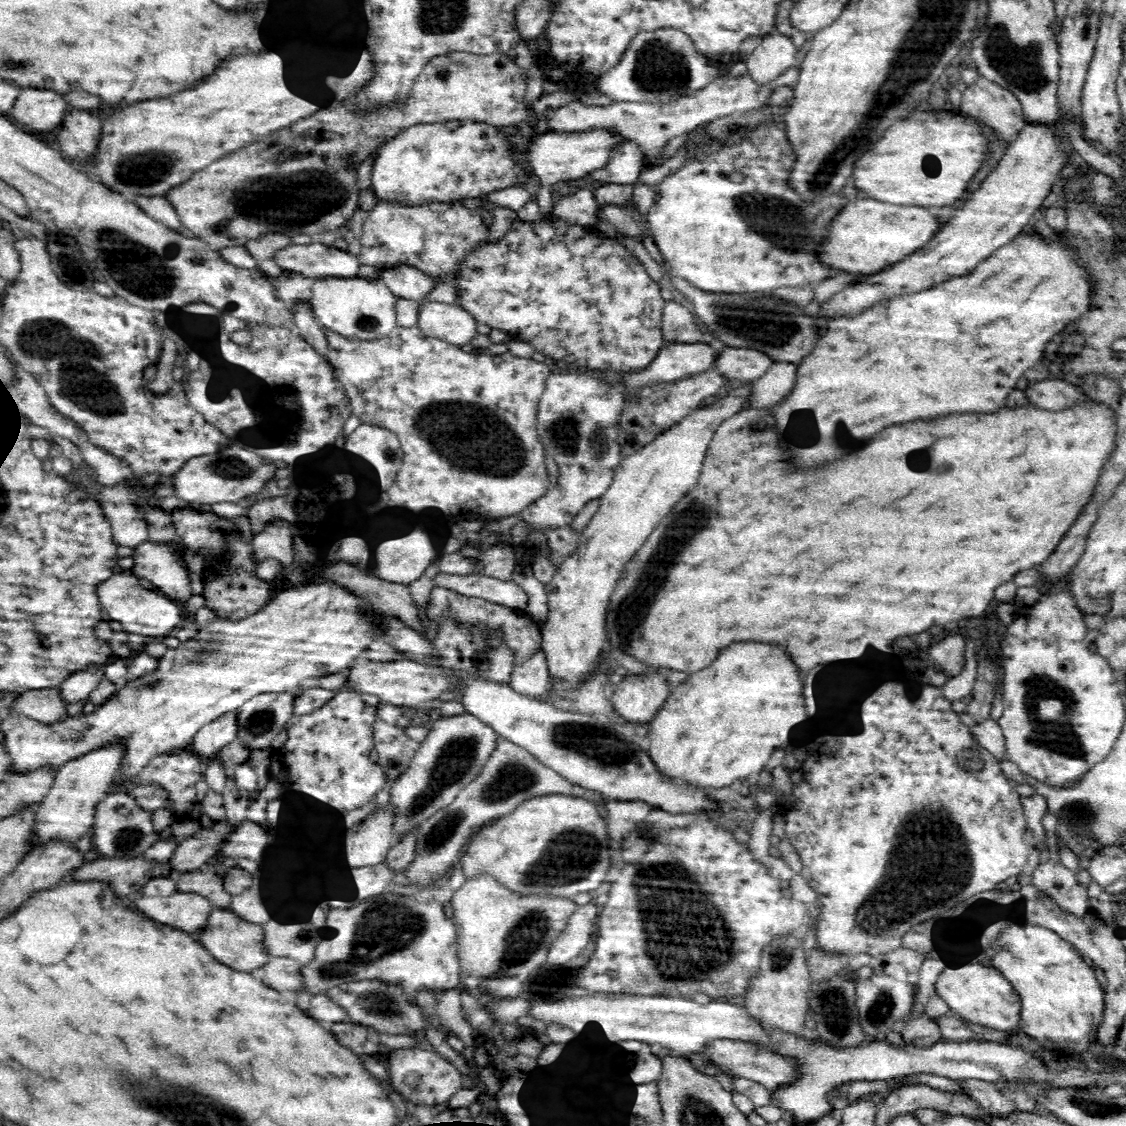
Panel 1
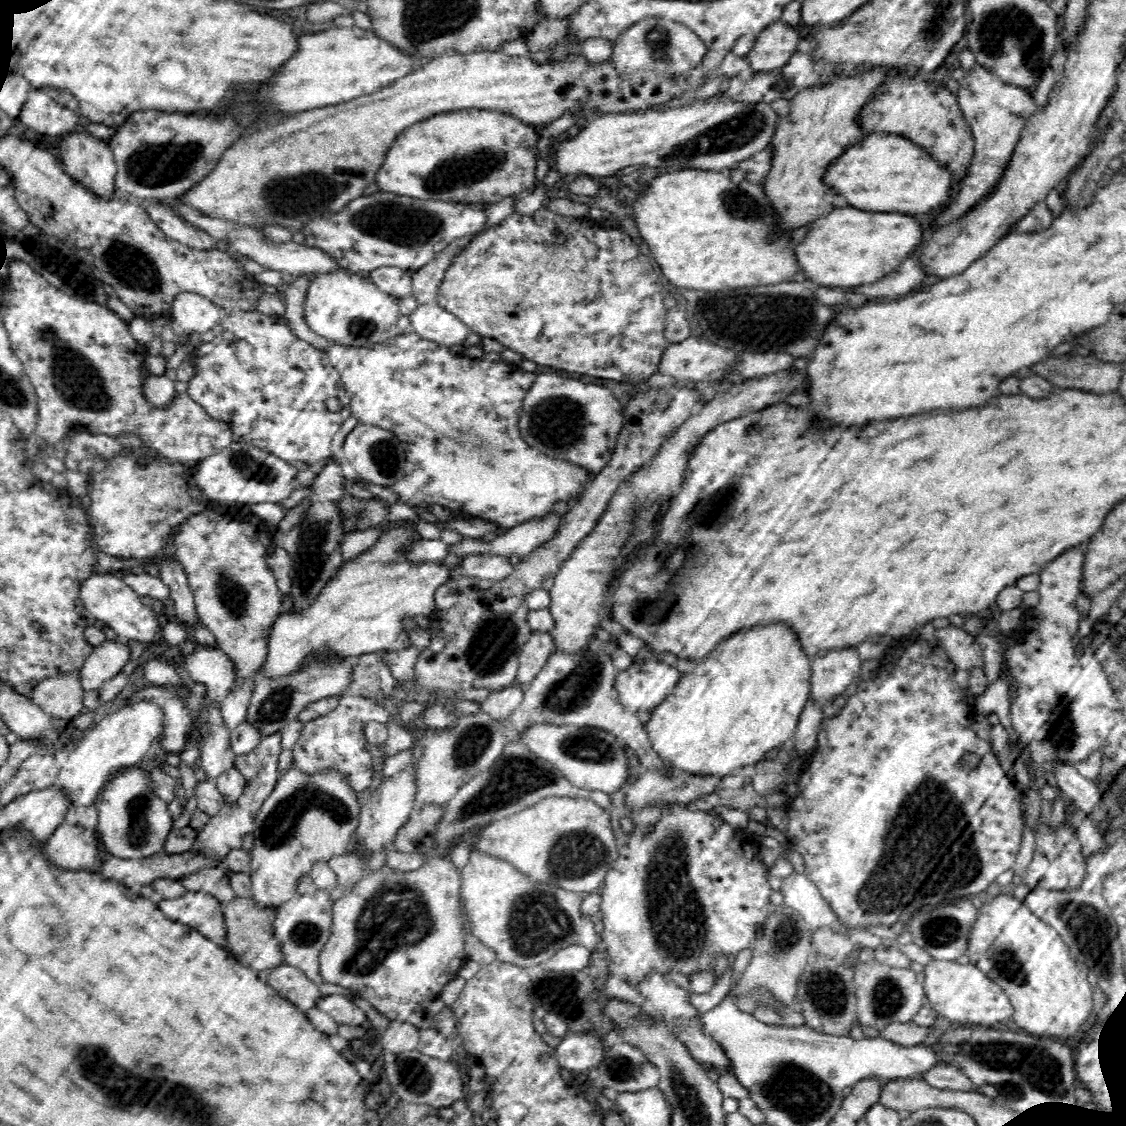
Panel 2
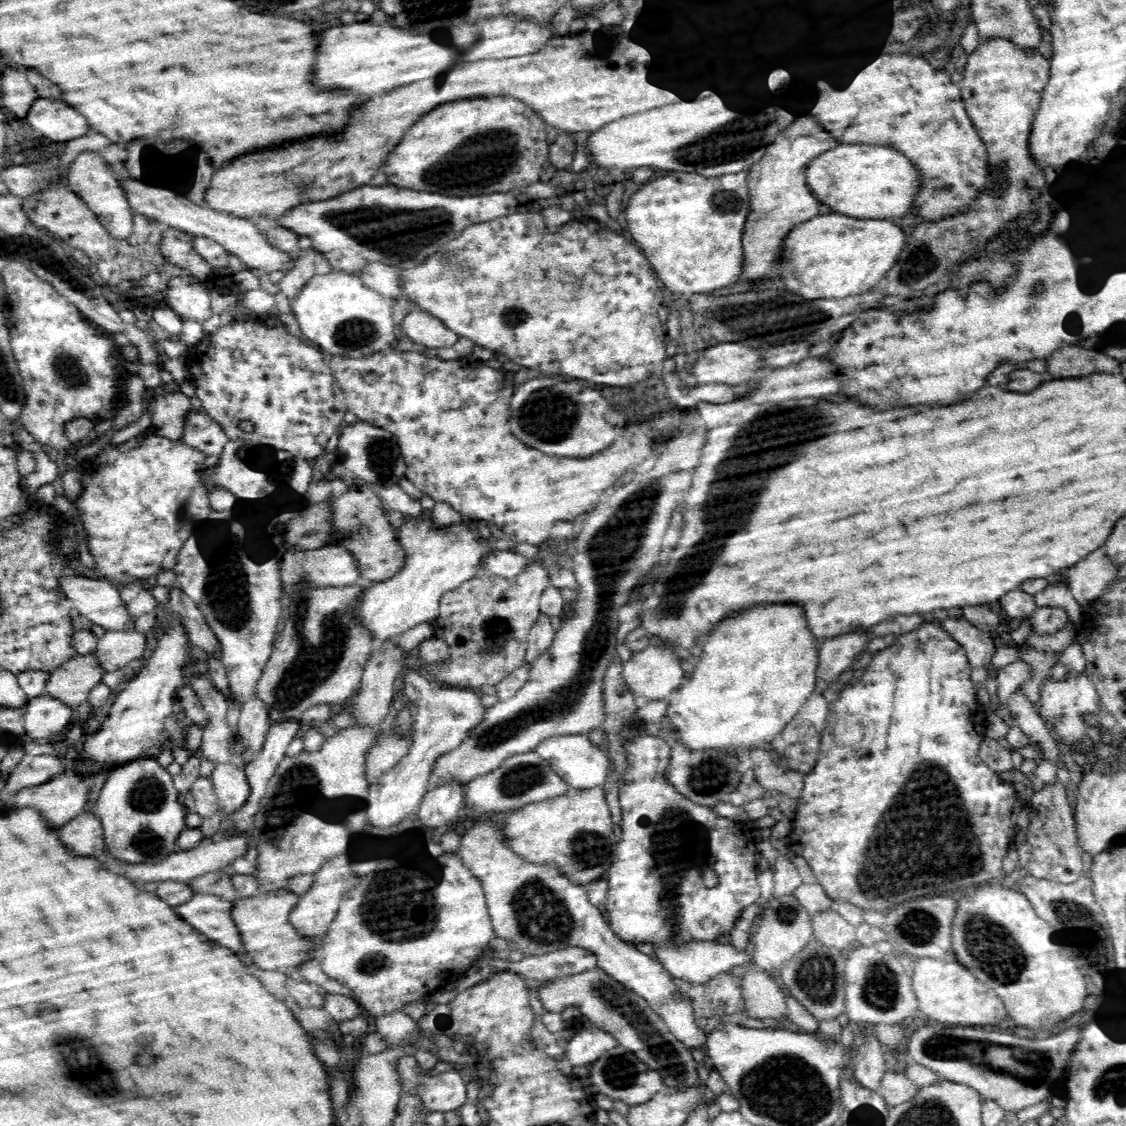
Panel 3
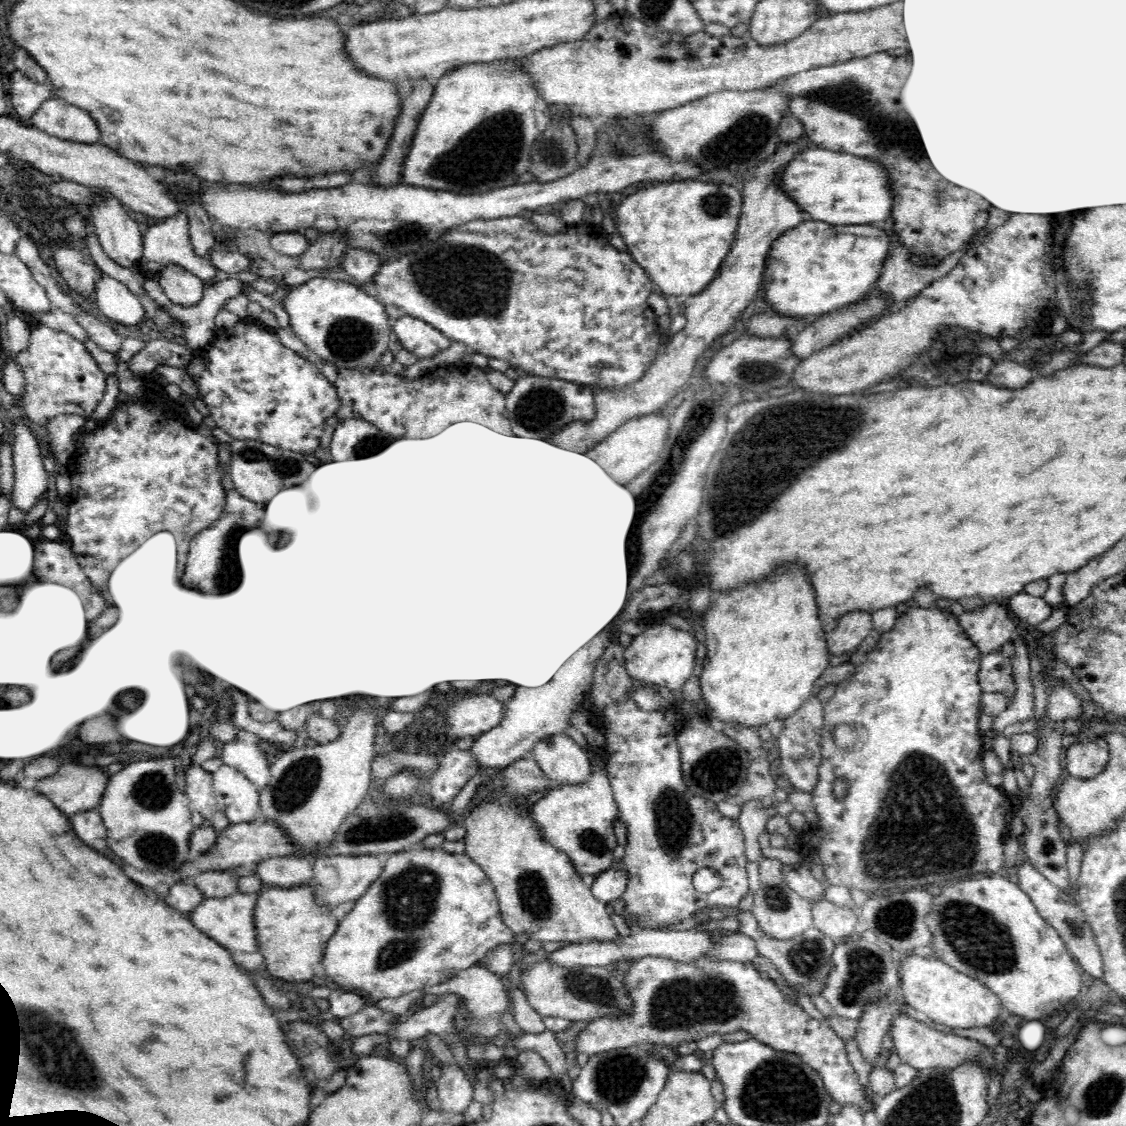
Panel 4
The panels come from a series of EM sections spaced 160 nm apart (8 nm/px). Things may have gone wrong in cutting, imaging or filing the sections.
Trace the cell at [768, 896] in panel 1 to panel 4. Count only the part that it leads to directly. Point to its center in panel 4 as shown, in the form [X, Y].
[671, 834]

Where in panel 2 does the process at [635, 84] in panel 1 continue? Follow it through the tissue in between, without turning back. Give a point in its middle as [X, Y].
[659, 45]

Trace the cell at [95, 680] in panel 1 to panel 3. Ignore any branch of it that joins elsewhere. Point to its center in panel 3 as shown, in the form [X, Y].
[117, 649]

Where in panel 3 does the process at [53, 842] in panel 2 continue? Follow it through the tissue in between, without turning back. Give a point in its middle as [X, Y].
[83, 835]

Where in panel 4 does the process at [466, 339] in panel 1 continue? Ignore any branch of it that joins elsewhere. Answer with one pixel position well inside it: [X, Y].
[415, 335]

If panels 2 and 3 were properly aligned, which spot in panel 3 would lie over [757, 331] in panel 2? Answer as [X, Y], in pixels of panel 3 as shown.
[757, 331]

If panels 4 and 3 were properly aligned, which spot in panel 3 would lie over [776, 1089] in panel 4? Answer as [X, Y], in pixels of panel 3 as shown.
[776, 1089]

